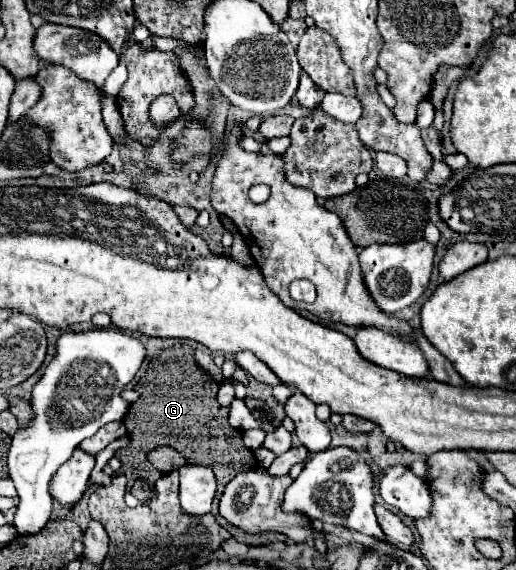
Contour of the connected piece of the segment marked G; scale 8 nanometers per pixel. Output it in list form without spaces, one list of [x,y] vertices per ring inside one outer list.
[[[177,344],[161,350],[147,372],[135,384],[139,400],[129,406],[125,416],[125,428],[131,436],[129,448],[119,450],[115,456],[123,462],[119,474],[125,474],[133,484],[139,476],[149,478],[149,450],[157,446],[175,448],[189,464],[205,464],[217,474],[219,488],[223,488],[239,470],[255,468],[255,454],[243,444],[241,430],[229,424],[229,408],[217,402],[217,384],[197,368],[193,358],[193,348],[187,344]]]

